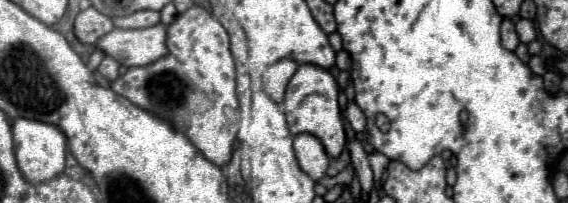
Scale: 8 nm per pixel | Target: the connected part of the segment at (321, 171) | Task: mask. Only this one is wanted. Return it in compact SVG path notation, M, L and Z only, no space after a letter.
M297 134L293 140L293 150L295 150L295 156L297 156L301 170L309 178L313 178L317 182L319 178L325 176L325 170L327 170L331 158L327 156L325 148L321 146L321 142L315 136Z

